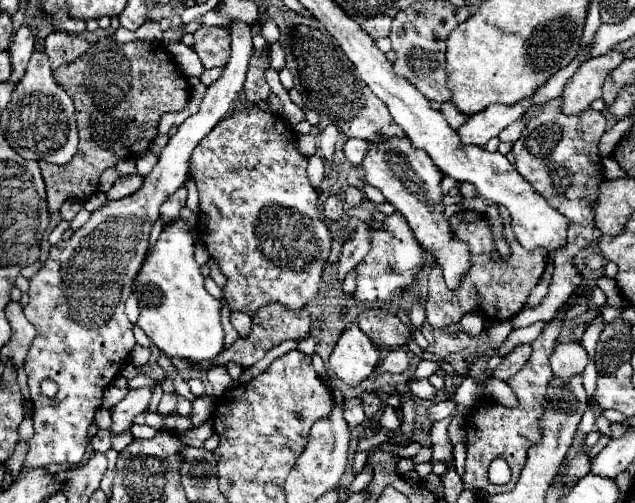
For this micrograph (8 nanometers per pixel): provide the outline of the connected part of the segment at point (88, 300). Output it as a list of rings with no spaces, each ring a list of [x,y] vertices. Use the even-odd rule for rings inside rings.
[[[235,21],[231,23],[229,29],[231,29],[231,59],[225,65],[223,75],[207,89],[207,95],[203,97],[199,111],[191,115],[183,125],[179,125],[177,133],[169,139],[167,147],[161,151],[157,165],[143,179],[141,189],[125,199],[107,201],[101,209],[91,213],[91,219],[81,229],[77,229],[71,239],[51,247],[47,263],[29,281],[31,289],[29,289],[29,303],[25,307],[25,317],[37,329],[37,337],[29,349],[29,355],[25,361],[25,373],[29,377],[29,391],[33,401],[35,435],[29,439],[29,453],[25,459],[25,467],[45,467],[51,463],[75,465],[83,459],[87,451],[87,427],[91,425],[97,409],[101,407],[103,391],[129,361],[129,353],[137,341],[133,337],[133,325],[125,315],[125,301],[133,291],[137,271],[149,249],[149,235],[151,235],[153,223],[159,217],[159,207],[167,201],[171,193],[175,193],[181,185],[185,185],[193,149],[229,113],[229,109],[233,107],[233,101],[239,97],[239,91],[243,89],[243,83],[245,83],[249,57],[253,51],[251,27]],[[43,379],[51,379],[59,385],[59,393],[55,397],[45,397],[41,393],[39,383]]]

